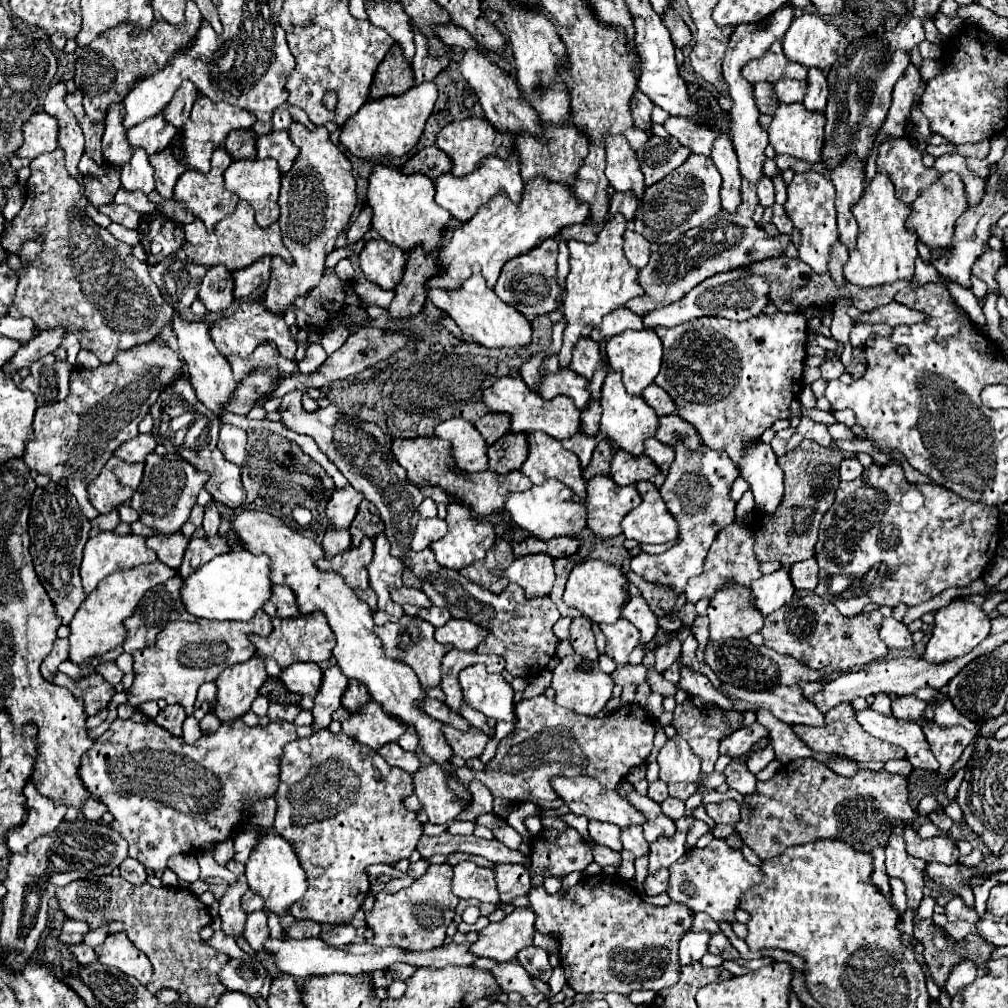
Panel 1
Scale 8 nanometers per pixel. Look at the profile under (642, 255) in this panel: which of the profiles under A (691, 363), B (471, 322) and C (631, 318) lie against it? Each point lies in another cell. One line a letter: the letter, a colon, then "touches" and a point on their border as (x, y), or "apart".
A: apart
B: apart
C: apart

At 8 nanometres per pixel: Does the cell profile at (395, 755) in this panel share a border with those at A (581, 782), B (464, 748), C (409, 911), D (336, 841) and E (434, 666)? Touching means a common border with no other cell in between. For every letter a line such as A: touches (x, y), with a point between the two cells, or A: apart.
A: apart
B: apart
C: apart
D: touches (393, 765)
E: apart

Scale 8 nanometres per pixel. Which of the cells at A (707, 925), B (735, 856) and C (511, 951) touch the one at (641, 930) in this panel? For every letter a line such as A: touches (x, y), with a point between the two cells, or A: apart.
A: touches (691, 921)
B: touches (684, 905)
C: touches (536, 917)

